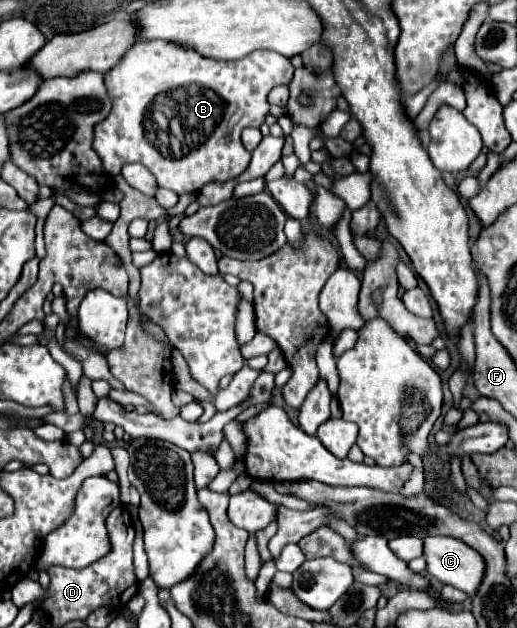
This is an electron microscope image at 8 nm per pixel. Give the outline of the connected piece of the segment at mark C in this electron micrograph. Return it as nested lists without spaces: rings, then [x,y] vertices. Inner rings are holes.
[[[428,535],[424,537],[424,557],[426,571],[434,579],[468,595],[476,593],[484,575],[484,561],[472,547],[454,537]]]

